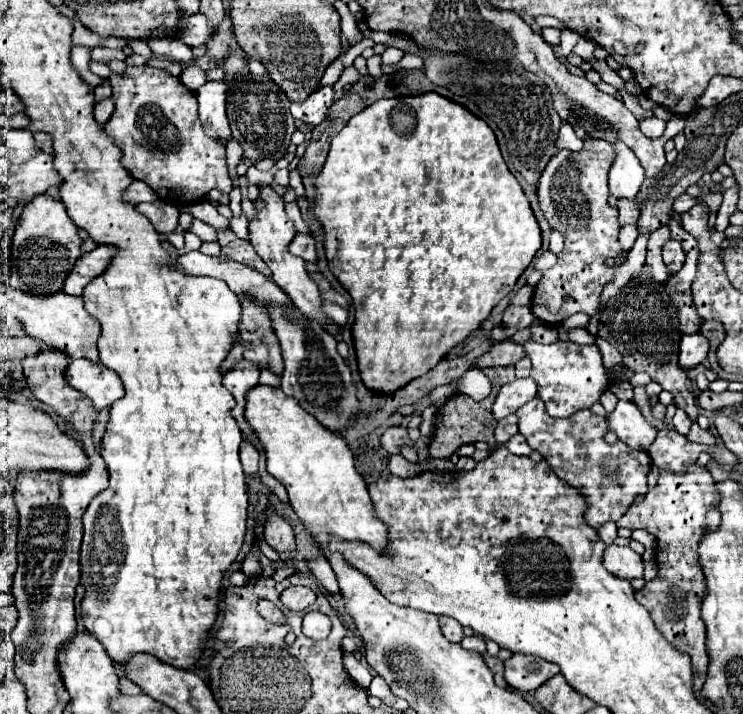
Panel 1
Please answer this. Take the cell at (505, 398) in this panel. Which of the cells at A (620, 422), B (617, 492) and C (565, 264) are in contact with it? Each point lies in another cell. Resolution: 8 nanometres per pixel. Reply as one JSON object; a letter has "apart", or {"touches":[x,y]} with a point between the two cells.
{"A":"apart","B":{"touches":[524,404]},"C":"apart"}

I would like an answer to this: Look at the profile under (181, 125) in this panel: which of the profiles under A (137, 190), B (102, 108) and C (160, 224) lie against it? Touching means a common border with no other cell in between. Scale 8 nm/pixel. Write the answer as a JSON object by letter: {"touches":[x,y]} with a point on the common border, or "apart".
{"A":{"touches":[149,186]},"B":{"touches":[112,112]},"C":{"touches":[169,201]}}

